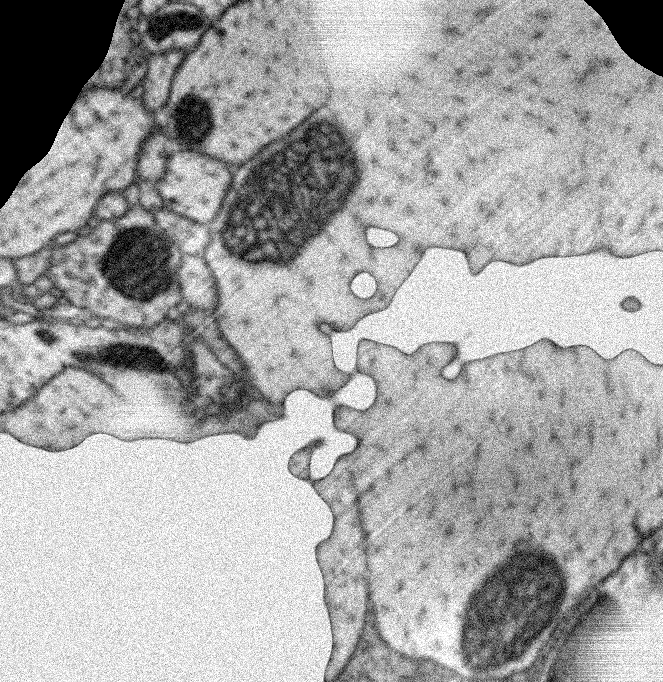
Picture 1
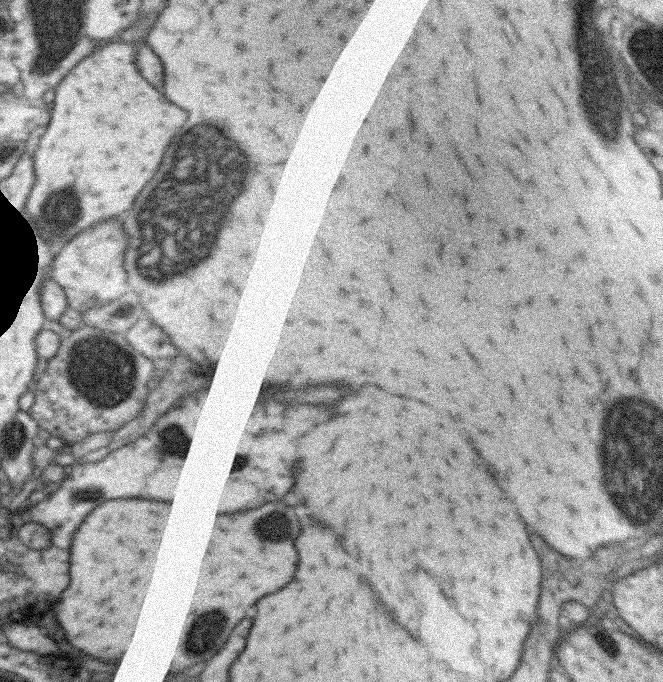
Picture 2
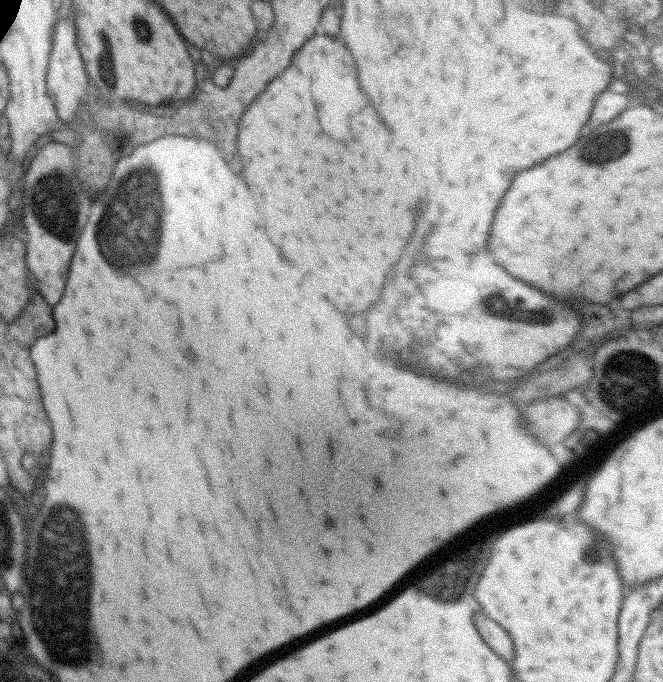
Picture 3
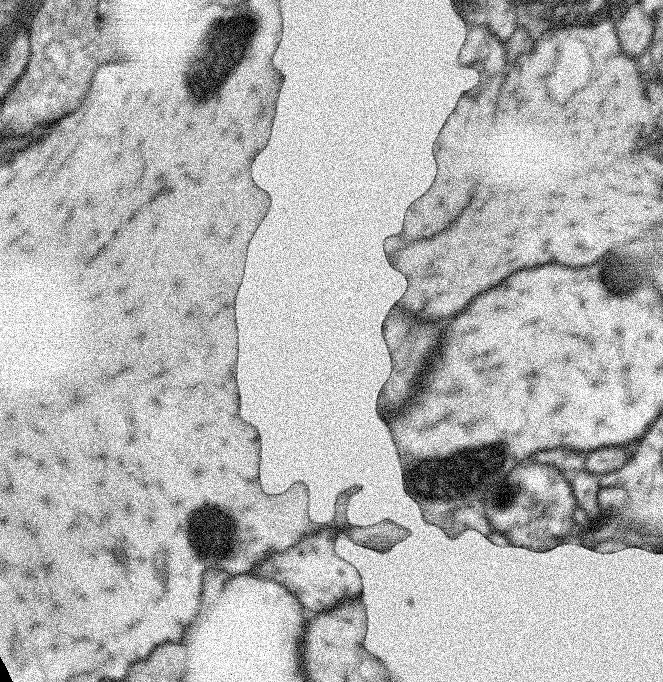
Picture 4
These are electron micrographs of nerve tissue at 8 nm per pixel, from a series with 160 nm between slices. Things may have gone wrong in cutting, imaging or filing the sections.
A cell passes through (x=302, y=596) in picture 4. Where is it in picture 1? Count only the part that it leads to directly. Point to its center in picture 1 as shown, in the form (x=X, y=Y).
(x=193, y=186)

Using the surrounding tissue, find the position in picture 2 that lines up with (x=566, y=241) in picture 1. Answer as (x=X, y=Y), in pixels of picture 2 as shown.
(x=476, y=127)

